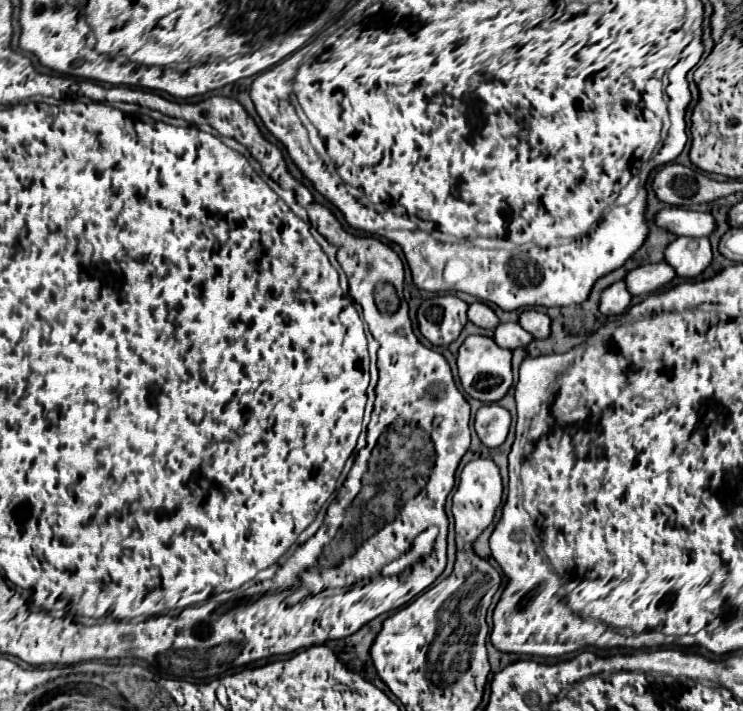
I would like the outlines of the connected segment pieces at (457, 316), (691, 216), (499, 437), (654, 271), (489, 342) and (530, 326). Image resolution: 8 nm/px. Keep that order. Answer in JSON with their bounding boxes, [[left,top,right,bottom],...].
[[416,294,468,346],[654,208,714,236],[474,404,510,448],[624,262,676,296],[458,336,512,402],[518,310,550,338]]

